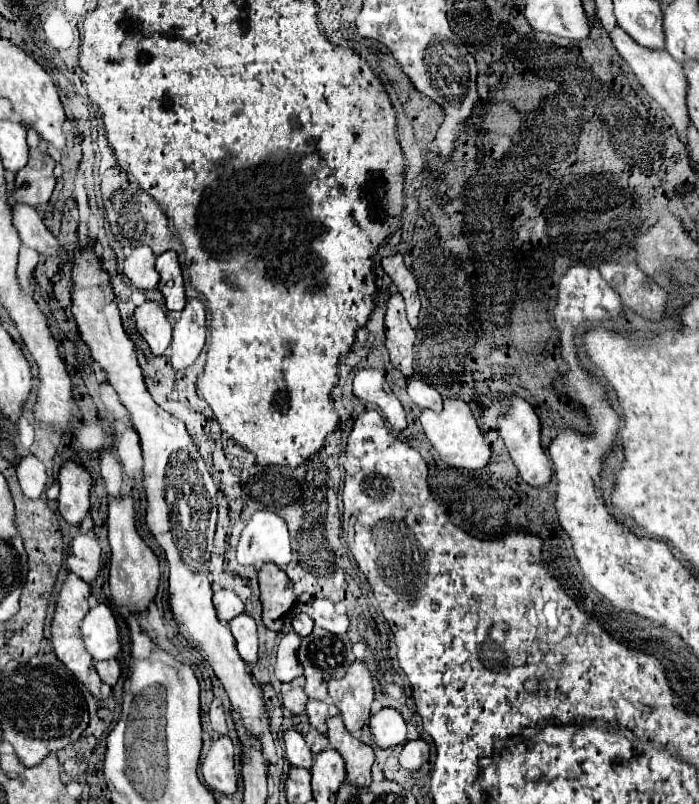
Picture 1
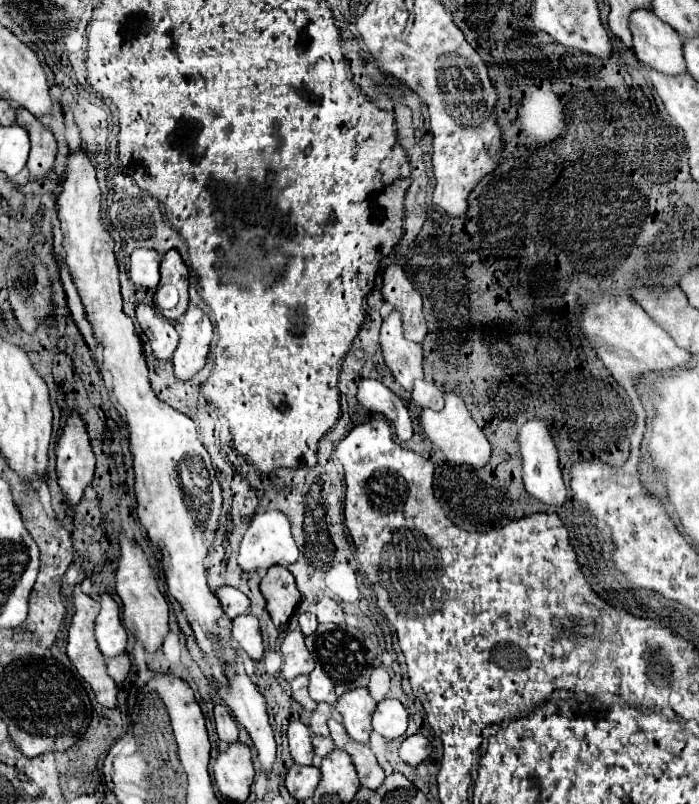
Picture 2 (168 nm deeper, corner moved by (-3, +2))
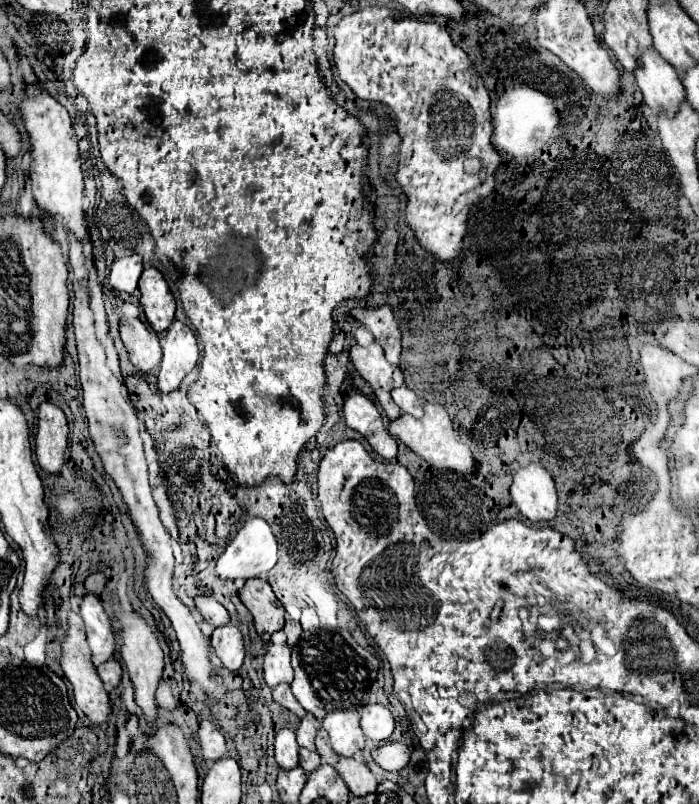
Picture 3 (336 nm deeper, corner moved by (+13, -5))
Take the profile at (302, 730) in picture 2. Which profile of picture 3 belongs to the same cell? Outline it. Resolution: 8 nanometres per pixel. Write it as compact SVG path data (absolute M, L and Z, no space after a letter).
M290 728L278 730L276 740L274 740L274 750L276 750L276 762L280 768L290 770L298 766L298 744L296 744L296 734Z

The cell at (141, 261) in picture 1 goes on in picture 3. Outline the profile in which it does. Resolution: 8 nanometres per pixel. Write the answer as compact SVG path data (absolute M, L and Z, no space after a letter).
M140 254L118 258L110 266L110 276L108 276L110 286L114 290L134 294L138 288L138 278L140 278L142 270L144 268L142 268L142 256Z

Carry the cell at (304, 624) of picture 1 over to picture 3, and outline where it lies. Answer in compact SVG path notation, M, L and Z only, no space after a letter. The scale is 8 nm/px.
M286 620L286 624L284 624L282 630L288 636L288 646L294 646L298 642L298 638L300 638L300 632L302 632L300 624L294 622L294 620Z

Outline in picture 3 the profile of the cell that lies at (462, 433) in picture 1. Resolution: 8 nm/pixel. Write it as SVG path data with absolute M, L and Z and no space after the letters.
M426 402L422 418L402 414L398 420L394 420L390 424L388 430L394 438L404 442L420 458L424 458L428 464L432 464L433 468L460 472L460 474L472 474L474 472L474 458L472 458L470 448L458 440L446 408L438 402Z

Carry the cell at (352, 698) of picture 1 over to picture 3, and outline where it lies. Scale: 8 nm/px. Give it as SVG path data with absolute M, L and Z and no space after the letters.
M336 708L322 718L322 726L330 736L332 748L340 756L354 756L364 748L364 734L354 708Z

